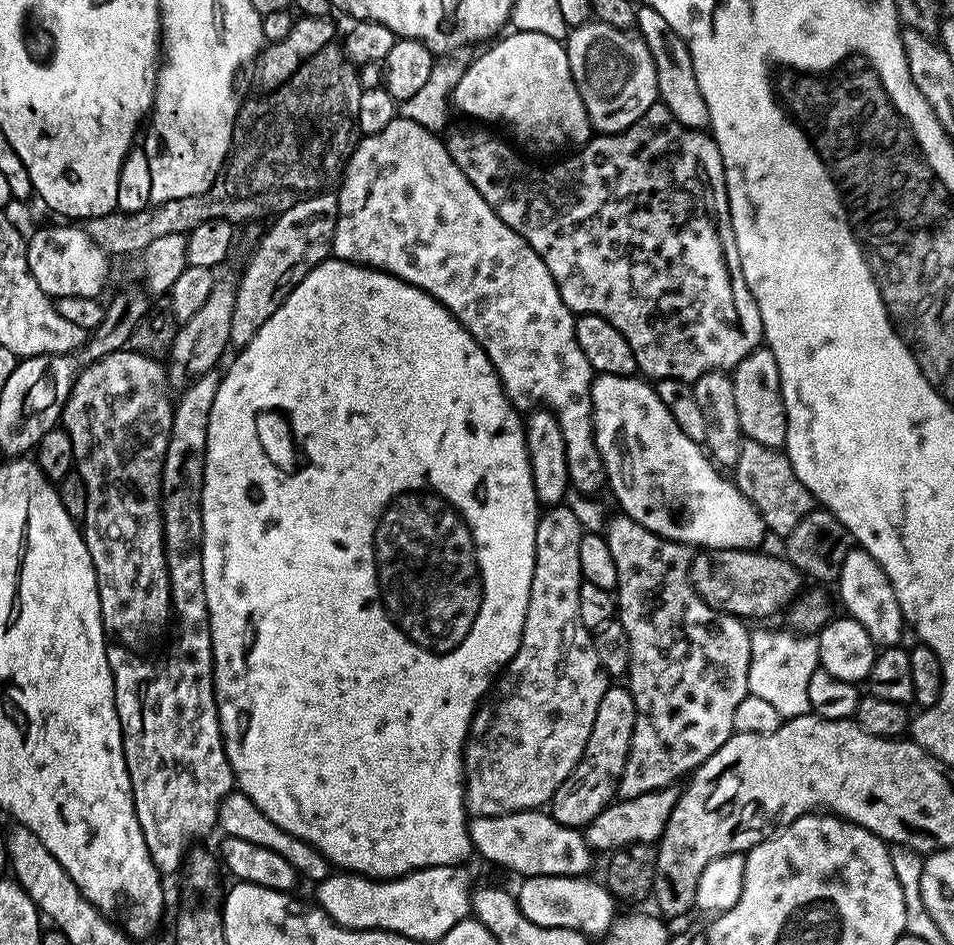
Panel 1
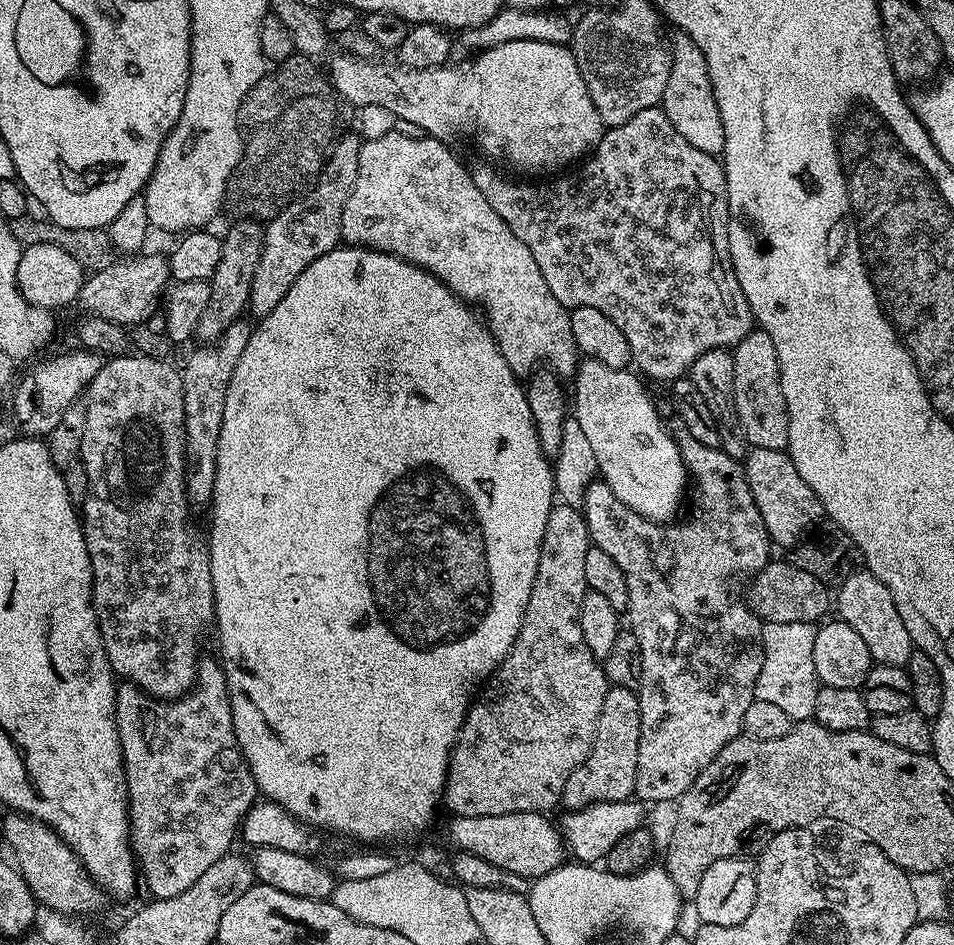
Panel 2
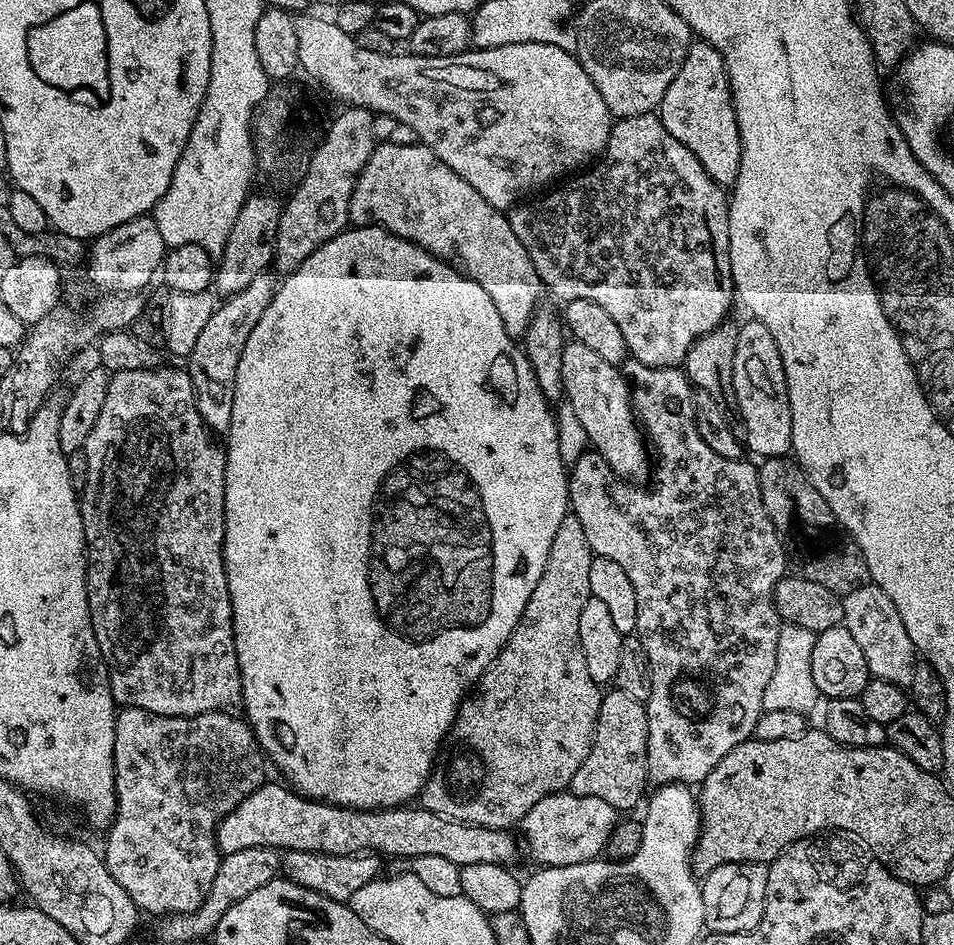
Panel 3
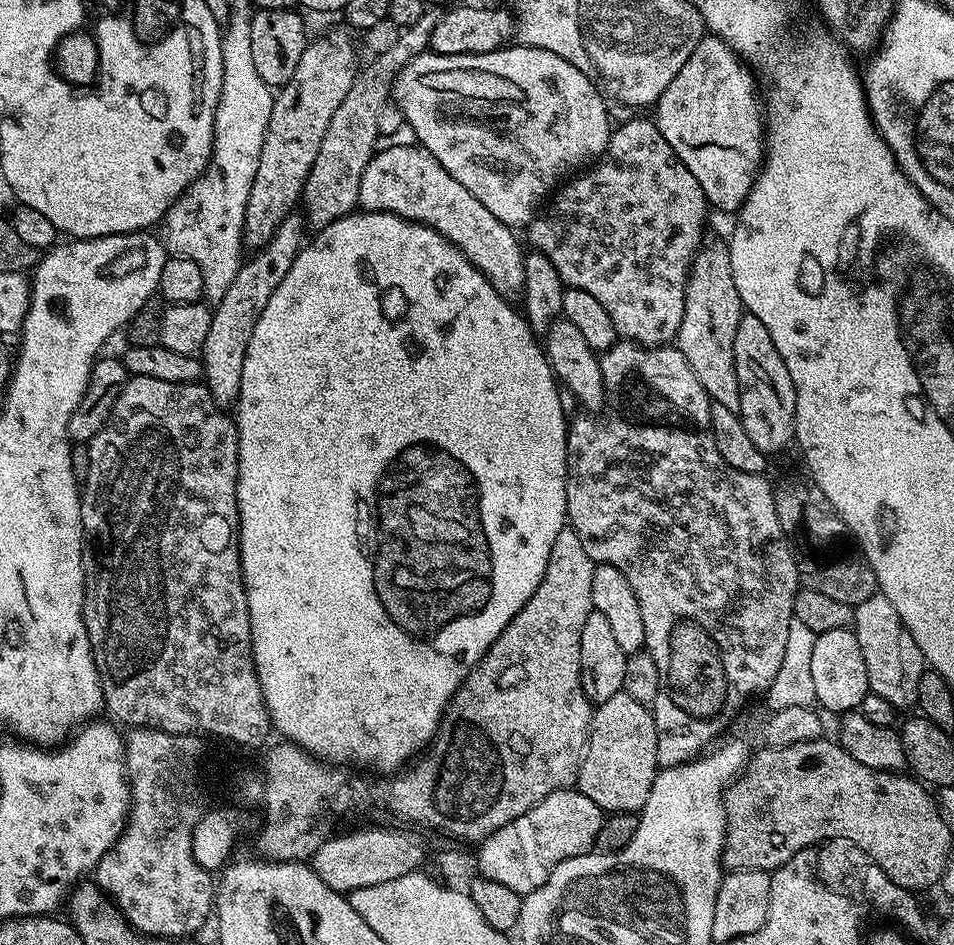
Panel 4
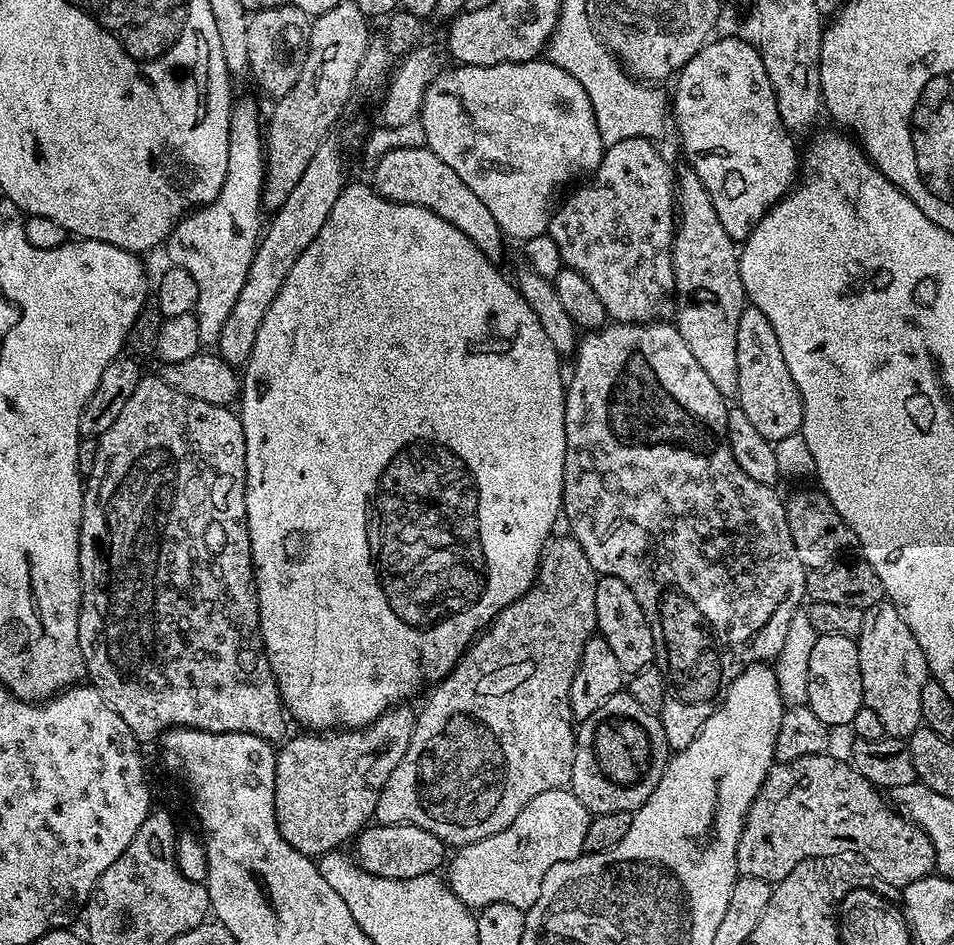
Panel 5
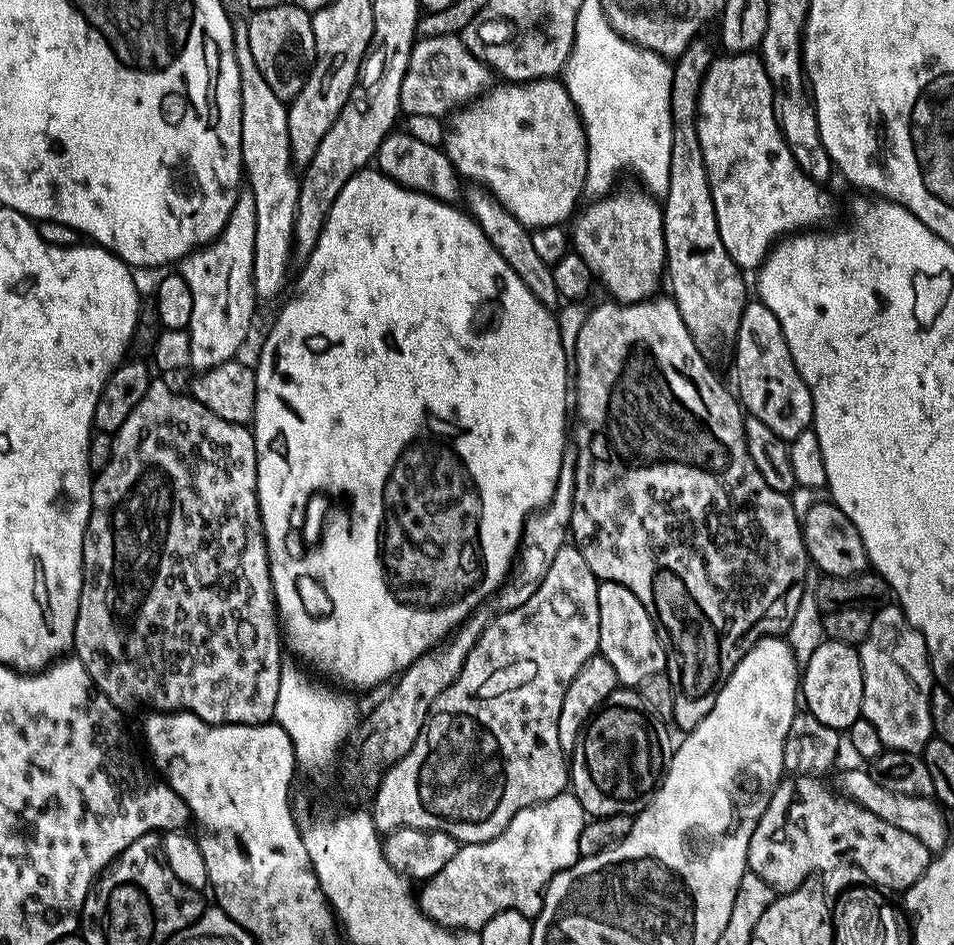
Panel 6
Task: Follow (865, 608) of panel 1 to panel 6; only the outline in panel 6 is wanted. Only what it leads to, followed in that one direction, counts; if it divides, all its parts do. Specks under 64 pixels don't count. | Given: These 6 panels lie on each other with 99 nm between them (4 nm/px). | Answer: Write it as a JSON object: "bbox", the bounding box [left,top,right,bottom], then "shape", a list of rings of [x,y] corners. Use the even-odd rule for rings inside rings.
{"bbox":[858,602,934,753],"shape":[[[889,602],[872,612],[870,634],[858,645],[862,662],[862,706],[863,719],[878,730],[885,749],[889,752],[923,753],[929,740],[933,739],[932,719],[930,718],[930,694],[934,687],[932,659],[928,656],[928,647],[922,634],[906,618],[899,603]]]}

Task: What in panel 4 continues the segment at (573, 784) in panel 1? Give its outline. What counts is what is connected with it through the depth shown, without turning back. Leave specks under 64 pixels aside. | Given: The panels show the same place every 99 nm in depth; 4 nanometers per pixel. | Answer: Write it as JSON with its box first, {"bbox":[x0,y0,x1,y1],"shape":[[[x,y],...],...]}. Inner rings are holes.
{"bbox":[575,692,659,813],"shape":[[[625,692],[614,694],[614,698],[595,705],[588,731],[588,748],[584,751],[580,777],[575,783],[579,792],[586,794],[586,798],[604,809],[605,813],[639,813],[654,786],[659,768],[658,730],[649,705],[634,702],[634,698]]]}

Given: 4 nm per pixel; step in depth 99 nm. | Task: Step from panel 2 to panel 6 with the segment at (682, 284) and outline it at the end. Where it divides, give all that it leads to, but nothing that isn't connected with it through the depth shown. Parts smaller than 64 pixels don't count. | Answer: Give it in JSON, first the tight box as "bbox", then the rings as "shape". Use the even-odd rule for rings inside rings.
{"bbox":[570,187,668,304],"shape":[[[639,187],[636,188],[628,188],[625,192],[616,190],[611,194],[604,194],[606,196],[594,201],[593,204],[586,205],[587,203],[585,203],[575,213],[570,224],[571,247],[582,258],[582,262],[586,262],[586,266],[590,266],[599,287],[601,284],[612,295],[609,297],[613,301],[622,304],[637,304],[643,300],[653,299],[659,293],[656,291],[660,288],[660,280],[662,284],[665,279],[668,262],[666,242],[664,241],[664,209],[661,201],[659,199],[656,201],[652,197],[655,195],[649,194]]]}

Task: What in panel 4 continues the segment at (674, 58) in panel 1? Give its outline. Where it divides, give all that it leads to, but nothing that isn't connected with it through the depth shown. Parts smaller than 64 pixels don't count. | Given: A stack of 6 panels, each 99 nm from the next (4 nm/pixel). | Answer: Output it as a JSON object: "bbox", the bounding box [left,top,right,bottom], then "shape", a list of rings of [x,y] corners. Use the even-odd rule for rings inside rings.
{"bbox":[654,34,766,213],"shape":[[[706,34],[654,105],[662,138],[670,142],[670,150],[678,154],[686,170],[698,178],[698,186],[715,211],[739,213],[764,162],[766,116],[752,75],[753,69],[740,59],[739,52]]]}

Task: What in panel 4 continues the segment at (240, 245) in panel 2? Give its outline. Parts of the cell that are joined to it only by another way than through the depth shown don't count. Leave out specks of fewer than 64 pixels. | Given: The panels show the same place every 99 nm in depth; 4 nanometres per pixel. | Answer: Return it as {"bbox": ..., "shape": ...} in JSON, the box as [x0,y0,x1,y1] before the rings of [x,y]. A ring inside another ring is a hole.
{"bbox":[244,32,358,250],"shape":[[[328,32],[316,41],[305,43],[304,53],[294,69],[294,74],[275,93],[270,122],[266,126],[266,134],[262,142],[262,158],[258,158],[258,174],[254,174],[254,186],[250,186],[250,198],[246,198],[246,218],[244,219],[244,248],[259,250],[274,238],[278,226],[286,217],[293,215],[292,208],[301,203],[304,195],[304,183],[314,166],[314,158],[318,158],[318,146],[322,146],[322,138],[330,127],[330,118],[334,118],[334,110],[346,98],[350,86],[356,81],[358,63],[356,64],[356,48],[349,33]]]}

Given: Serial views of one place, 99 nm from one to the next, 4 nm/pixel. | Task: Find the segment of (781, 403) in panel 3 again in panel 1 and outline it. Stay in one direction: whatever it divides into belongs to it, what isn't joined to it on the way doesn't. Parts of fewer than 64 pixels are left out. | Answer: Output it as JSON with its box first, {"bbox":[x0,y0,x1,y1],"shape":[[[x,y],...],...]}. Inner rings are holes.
{"bbox":[731,346,786,449],"shape":[[[766,346],[755,348],[731,373],[734,382],[734,399],[738,405],[738,422],[742,426],[745,437],[754,442],[762,442],[762,446],[783,449],[786,442],[786,406],[782,398],[782,386],[778,374],[778,362],[774,362],[774,354]]]}

